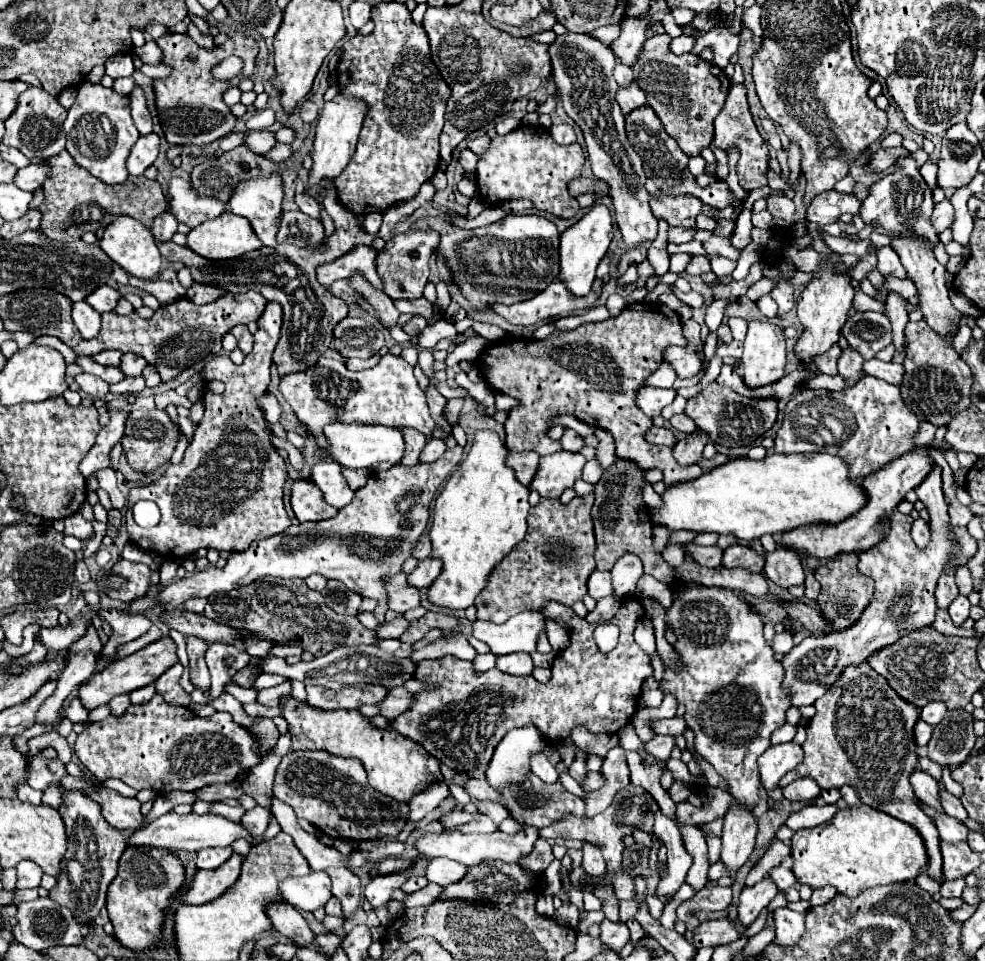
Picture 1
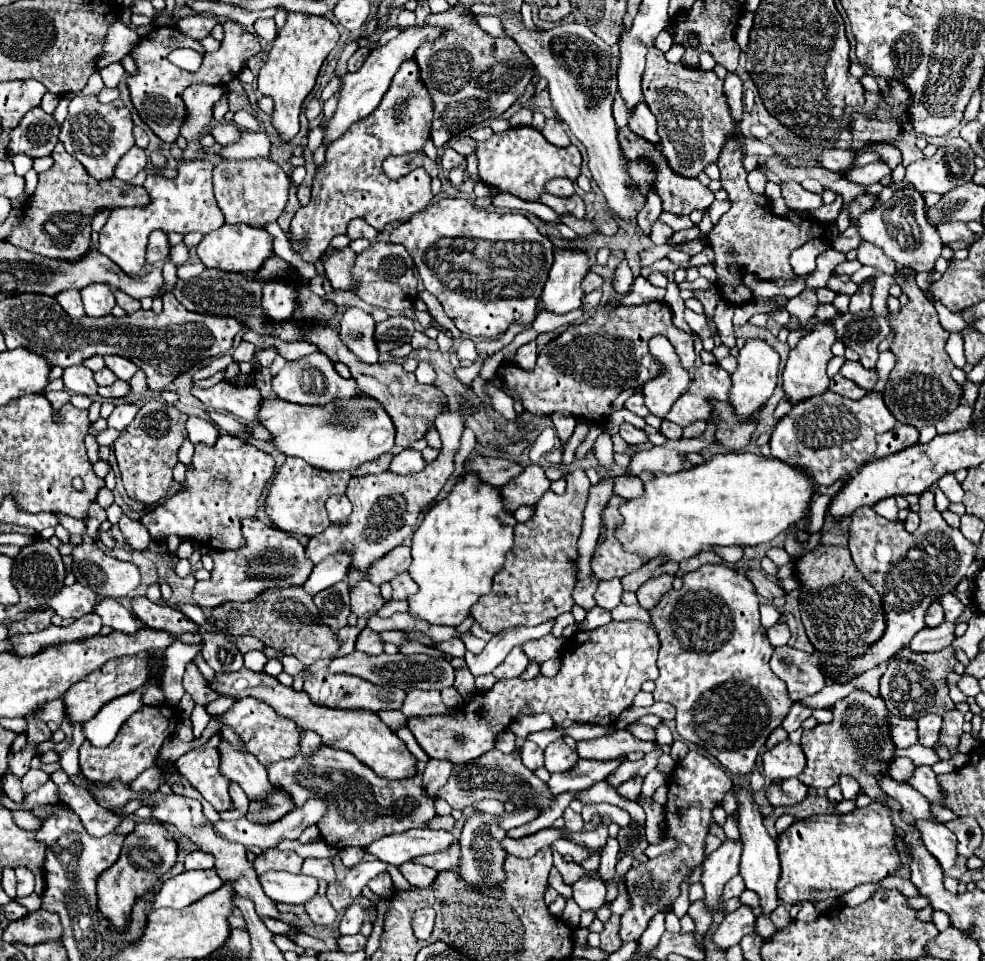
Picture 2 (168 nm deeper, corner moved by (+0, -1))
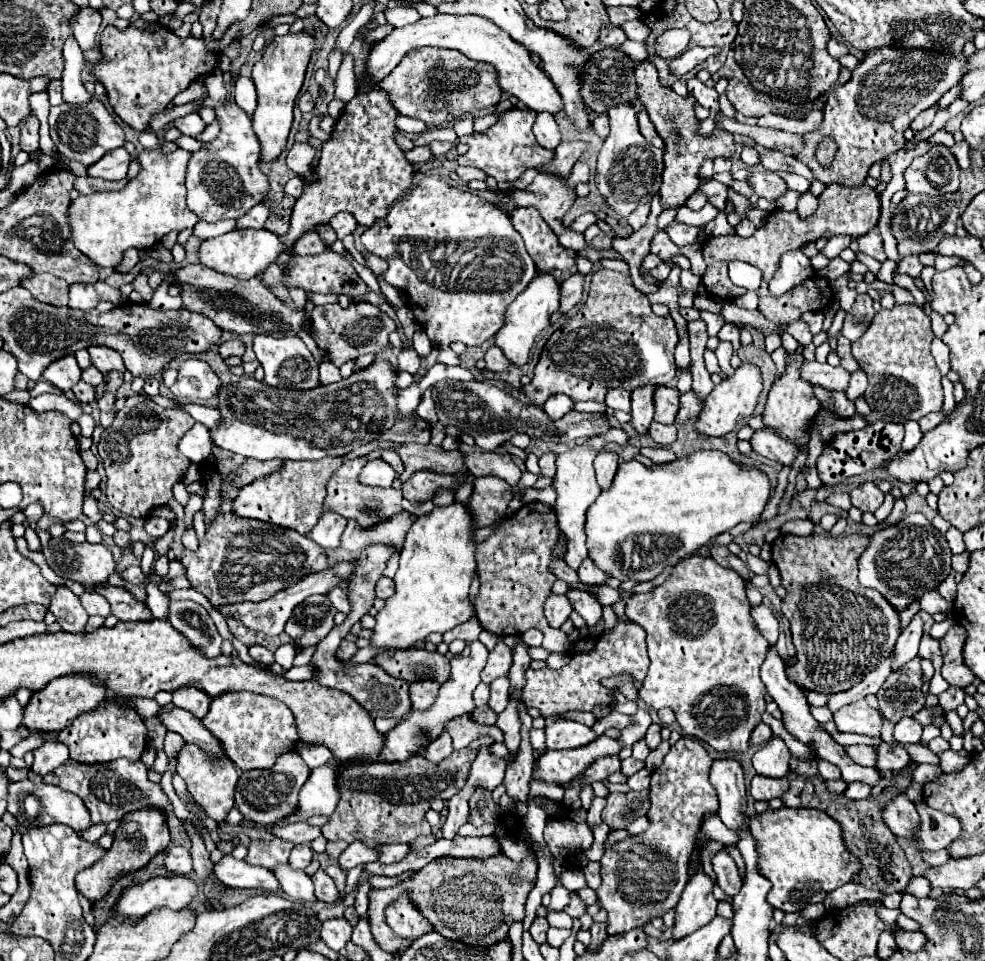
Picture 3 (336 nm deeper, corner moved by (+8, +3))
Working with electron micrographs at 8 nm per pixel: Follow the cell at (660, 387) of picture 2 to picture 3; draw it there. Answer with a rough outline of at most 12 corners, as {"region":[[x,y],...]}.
{"region":[[657,386],[637,388],[631,394],[631,424],[647,432],[653,420]]}

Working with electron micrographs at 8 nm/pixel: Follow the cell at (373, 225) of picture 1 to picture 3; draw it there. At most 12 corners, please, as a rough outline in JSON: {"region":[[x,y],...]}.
{"region":[[349,212],[329,220],[337,238],[353,234],[359,224]]}

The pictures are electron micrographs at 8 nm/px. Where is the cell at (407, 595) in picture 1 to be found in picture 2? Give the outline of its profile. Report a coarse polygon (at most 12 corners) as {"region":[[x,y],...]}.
{"region":[[361,580],[351,588],[351,612],[377,612],[385,600],[379,586]]}

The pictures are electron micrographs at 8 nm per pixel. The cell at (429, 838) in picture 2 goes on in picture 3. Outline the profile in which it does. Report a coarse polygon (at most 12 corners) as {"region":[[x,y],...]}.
{"region":[[355,840],[339,856],[339,866],[355,866],[379,860],[379,846]]}

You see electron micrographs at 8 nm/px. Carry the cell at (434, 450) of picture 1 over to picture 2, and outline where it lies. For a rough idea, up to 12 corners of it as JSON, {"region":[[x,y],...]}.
{"region":[[399,452],[391,464],[393,474],[415,474],[425,468],[421,452]]}

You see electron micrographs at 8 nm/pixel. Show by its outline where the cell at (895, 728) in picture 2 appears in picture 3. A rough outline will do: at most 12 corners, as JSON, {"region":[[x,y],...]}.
{"region":[[859,700],[835,712],[841,732],[879,738],[883,716]]}

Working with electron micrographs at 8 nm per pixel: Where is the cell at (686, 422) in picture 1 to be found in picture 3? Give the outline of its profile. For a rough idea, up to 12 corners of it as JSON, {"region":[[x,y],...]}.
{"region":[[651,422],[649,434],[659,444],[673,444],[673,424]]}

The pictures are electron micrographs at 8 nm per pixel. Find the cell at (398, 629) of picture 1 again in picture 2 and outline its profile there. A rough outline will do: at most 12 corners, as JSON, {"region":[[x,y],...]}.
{"region":[[361,630],[355,650],[369,656],[383,652],[377,632]]}

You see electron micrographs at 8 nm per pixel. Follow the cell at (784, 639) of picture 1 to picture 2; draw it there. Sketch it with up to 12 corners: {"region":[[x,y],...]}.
{"region":[[773,624],[767,630],[769,642],[785,646],[789,642],[789,626]]}

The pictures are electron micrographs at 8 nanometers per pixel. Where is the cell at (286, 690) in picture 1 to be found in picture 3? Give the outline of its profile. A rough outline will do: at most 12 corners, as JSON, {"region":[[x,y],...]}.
{"region":[[253,692],[213,698],[203,724],[241,770],[299,742],[293,712]]}

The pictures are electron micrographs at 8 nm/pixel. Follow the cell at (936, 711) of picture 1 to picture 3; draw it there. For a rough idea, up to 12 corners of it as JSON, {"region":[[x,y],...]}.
{"region":[[915,718],[895,724],[893,736],[907,742],[921,742],[923,724]]}

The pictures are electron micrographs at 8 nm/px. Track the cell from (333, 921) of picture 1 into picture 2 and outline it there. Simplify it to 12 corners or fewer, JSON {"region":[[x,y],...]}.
{"region":[[325,896],[307,900],[305,910],[317,926],[329,926],[335,910]]}

